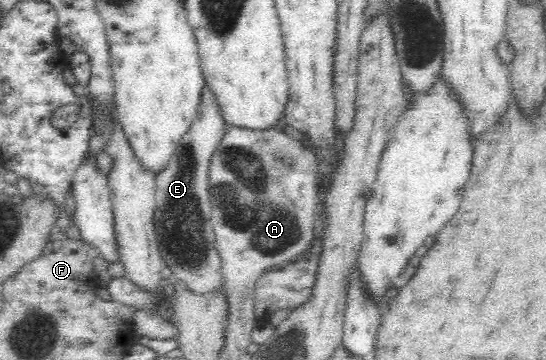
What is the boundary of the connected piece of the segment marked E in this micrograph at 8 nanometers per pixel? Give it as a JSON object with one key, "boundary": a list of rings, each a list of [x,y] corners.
{"boundary":[[[207,84],[202,89],[200,107],[197,108],[197,115],[190,124],[188,131],[184,132],[180,142],[176,144],[174,153],[170,159],[164,162],[164,169],[155,173],[155,205],[153,230],[159,245],[159,252],[166,265],[173,271],[172,280],[182,282],[196,292],[216,291],[223,287],[223,277],[220,273],[221,259],[215,248],[214,230],[212,225],[212,207],[209,201],[209,172],[211,160],[216,149],[224,138],[231,125],[220,113],[212,90]]]}

